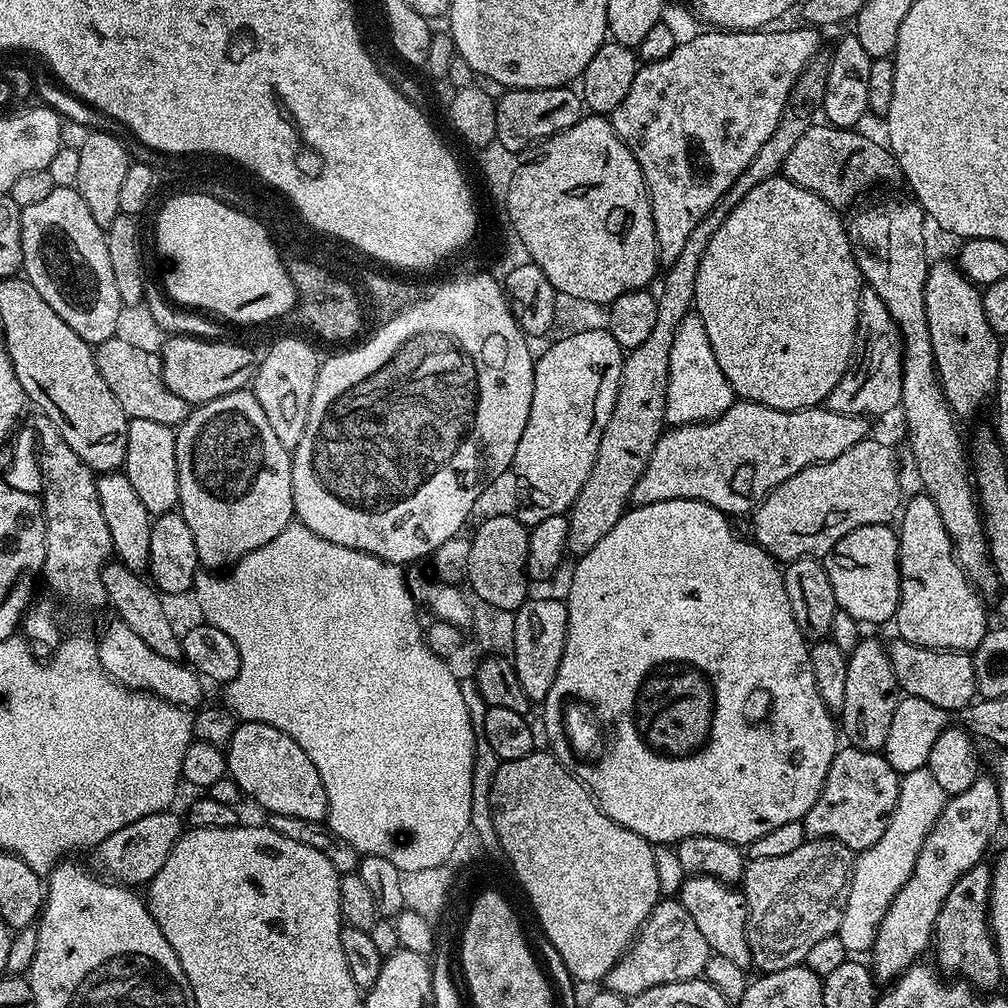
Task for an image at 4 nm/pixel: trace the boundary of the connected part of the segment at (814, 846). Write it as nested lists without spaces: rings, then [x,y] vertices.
[[[805,839],[798,850],[778,858],[749,859],[744,866],[742,891],[748,903],[748,945],[752,955],[751,967],[761,973],[777,972],[803,964],[807,952],[821,938],[835,936],[840,931],[848,890],[852,886],[854,853],[841,840]]]

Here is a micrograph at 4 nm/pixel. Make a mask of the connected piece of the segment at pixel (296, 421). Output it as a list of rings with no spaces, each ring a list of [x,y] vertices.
[[[284,336],[276,340],[268,348],[264,357],[259,357],[250,381],[250,390],[258,398],[258,406],[266,414],[266,422],[270,422],[278,442],[282,446],[293,449],[302,438],[302,430],[306,430],[306,418],[310,414],[310,398],[314,398],[314,386],[318,382],[318,370],[322,363],[310,345],[296,336]]]

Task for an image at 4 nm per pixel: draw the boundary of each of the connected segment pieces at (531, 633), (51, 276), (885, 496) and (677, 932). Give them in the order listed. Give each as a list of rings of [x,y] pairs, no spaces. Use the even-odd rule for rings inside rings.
[[[529,598],[515,613],[514,638],[510,647],[512,668],[518,674],[522,690],[530,702],[543,702],[554,686],[558,674],[558,662],[562,662],[562,650],[566,646],[568,629],[568,605],[560,600],[535,600]]]
[[[55,188],[50,195],[35,206],[20,210],[22,222],[22,254],[24,255],[23,275],[32,283],[34,290],[46,298],[50,310],[78,334],[87,344],[93,346],[106,342],[115,336],[119,312],[122,309],[118,298],[118,286],[114,282],[114,269],[110,267],[110,250],[105,229],[94,222],[82,194],[75,188]]]
[[[869,438],[830,462],[798,470],[794,478],[786,478],[786,482],[772,489],[751,513],[750,536],[777,562],[791,562],[804,556],[823,558],[850,530],[875,524],[891,525],[901,508],[896,456],[890,445]]]
[[[661,899],[636,933],[628,951],[610,970],[606,978],[607,991],[631,998],[659,984],[697,979],[703,973],[709,955],[710,949],[706,938],[702,938],[702,930],[698,930],[698,922],[690,918],[679,899]]]

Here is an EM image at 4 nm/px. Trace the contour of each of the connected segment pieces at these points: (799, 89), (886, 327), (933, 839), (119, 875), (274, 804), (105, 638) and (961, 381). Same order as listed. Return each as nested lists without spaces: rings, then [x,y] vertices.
[[[814,59],[804,68],[802,74],[796,79],[795,86],[792,87],[790,98],[782,110],[782,118],[778,118],[778,126],[774,130],[774,134],[770,134],[770,138],[766,138],[766,142],[762,142],[762,150],[758,150],[758,154],[754,154],[754,158],[750,158],[750,166],[746,166],[746,170],[742,170],[742,174],[738,174],[738,178],[734,178],[734,186],[730,186],[730,190],[726,190],[726,194],[722,194],[722,198],[718,198],[718,202],[714,202],[710,214],[706,214],[706,218],[702,218],[702,222],[698,222],[698,226],[694,226],[694,231],[686,237],[686,247],[682,249],[682,254],[678,254],[678,258],[673,264],[667,265],[665,272],[668,273],[664,276],[664,285],[661,286],[660,292],[658,291],[656,296],[658,318],[654,330],[647,336],[646,342],[642,342],[640,346],[625,355],[622,378],[618,386],[618,398],[614,402],[610,422],[606,422],[606,430],[602,430],[602,442],[598,442],[598,454],[594,458],[594,466],[590,466],[590,474],[586,478],[586,482],[582,482],[582,490],[578,490],[578,498],[567,513],[568,552],[571,555],[574,554],[573,557],[579,558],[586,555],[591,548],[598,546],[598,542],[602,542],[602,538],[606,538],[606,534],[610,534],[610,530],[614,530],[614,522],[618,522],[618,518],[622,518],[628,511],[634,486],[638,486],[638,478],[642,478],[642,474],[650,462],[650,454],[654,454],[654,446],[666,431],[664,415],[666,414],[666,390],[670,374],[670,346],[674,346],[674,334],[678,330],[682,318],[693,311],[694,282],[698,278],[698,266],[702,266],[702,254],[706,254],[706,246],[710,246],[710,238],[714,238],[718,226],[722,226],[722,222],[726,222],[730,210],[734,210],[734,206],[738,206],[738,202],[742,202],[742,198],[746,194],[750,194],[750,190],[754,190],[754,186],[758,186],[758,182],[773,180],[776,176],[781,175],[786,154],[790,154],[790,150],[798,142],[798,138],[802,138],[802,134],[806,134],[806,130],[810,130],[812,125],[817,123],[818,117],[823,111],[827,81],[828,63],[825,59]]]
[[[867,286],[861,287],[856,324],[856,350],[846,374],[834,386],[827,398],[831,412],[875,418],[883,412],[897,411],[902,398],[902,370],[904,369],[904,343],[900,341],[900,327],[890,318],[882,298]]]
[[[991,775],[977,776],[974,786],[962,790],[962,794],[948,797],[948,804],[938,822],[934,822],[926,842],[922,842],[918,862],[914,862],[914,870],[906,886],[898,890],[894,902],[890,902],[878,926],[878,934],[870,949],[870,967],[877,981],[895,980],[911,964],[917,963],[927,948],[929,951],[942,902],[946,902],[946,894],[950,894],[954,882],[958,882],[958,878],[962,878],[966,870],[985,859],[984,851],[991,846],[996,831],[1004,823],[998,786]]]
[[[169,810],[158,814],[146,814],[146,818],[138,818],[138,822],[130,822],[130,826],[122,826],[122,830],[114,830],[114,834],[96,845],[94,855],[96,864],[101,868],[109,881],[125,886],[144,886],[162,870],[166,858],[170,858],[170,850],[174,850],[174,842],[184,835],[186,824],[183,819]]]
[[[245,720],[237,723],[234,738],[230,738],[226,749],[227,775],[244,791],[245,797],[261,804],[268,814],[286,814],[303,820],[323,821],[328,815],[328,799],[314,770],[314,762],[306,758],[306,750],[294,742],[282,730],[266,726],[262,722]]]
[[[118,618],[104,628],[104,633],[98,636],[98,647],[100,649],[100,661],[106,670],[106,674],[113,680],[119,680],[125,686],[131,686],[137,690],[152,693],[153,696],[160,696],[163,700],[169,700],[172,704],[182,704],[185,706],[199,705],[201,677],[195,668],[188,667],[187,663],[180,660],[162,658],[162,654],[150,650],[126,622]]]
[[[933,259],[928,265],[924,297],[940,389],[957,417],[972,416],[987,400],[989,403],[995,393],[1000,369],[1001,337],[990,330],[990,322],[986,322],[981,289],[967,280],[959,263]]]

